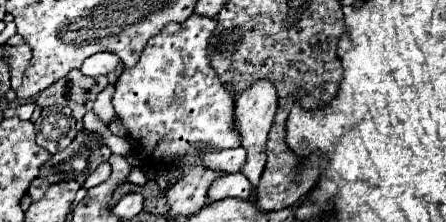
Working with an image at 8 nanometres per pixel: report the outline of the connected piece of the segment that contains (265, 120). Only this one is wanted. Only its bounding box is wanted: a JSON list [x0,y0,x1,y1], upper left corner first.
[234,81,278,201]

